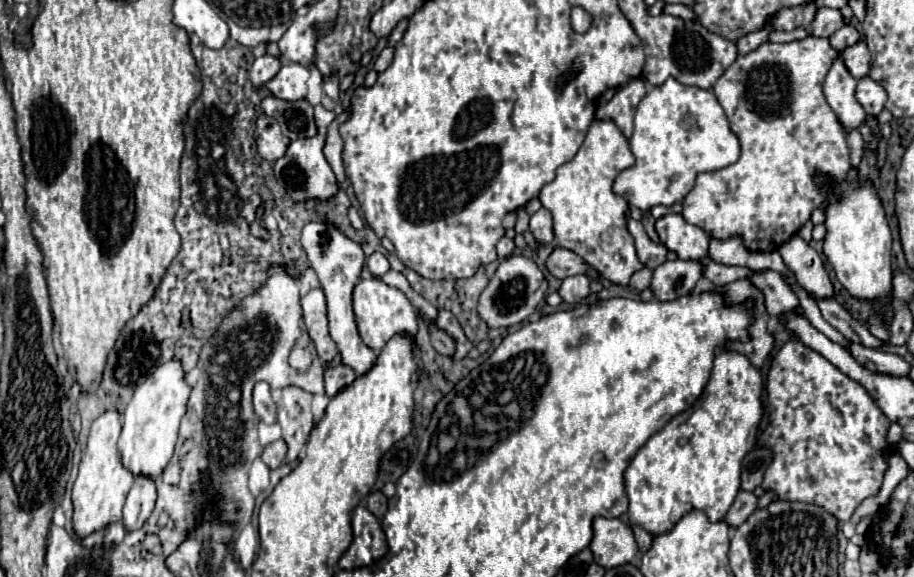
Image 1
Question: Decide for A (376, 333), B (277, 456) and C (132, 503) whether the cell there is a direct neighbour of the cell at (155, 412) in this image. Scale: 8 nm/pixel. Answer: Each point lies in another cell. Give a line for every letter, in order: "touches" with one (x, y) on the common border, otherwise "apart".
A: apart
B: apart
C: touches (147, 476)

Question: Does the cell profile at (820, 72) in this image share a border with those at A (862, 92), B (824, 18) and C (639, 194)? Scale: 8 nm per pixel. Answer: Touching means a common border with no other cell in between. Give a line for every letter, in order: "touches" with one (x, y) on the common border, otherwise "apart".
A: apart
B: touches (818, 35)
C: touches (732, 132)

